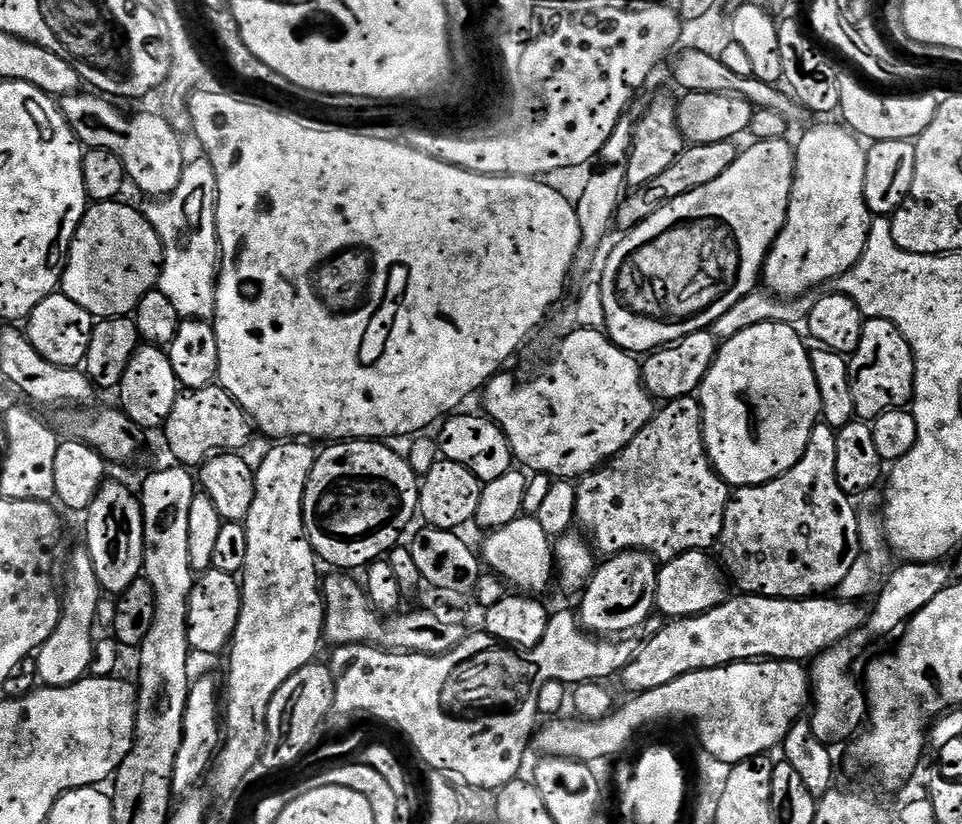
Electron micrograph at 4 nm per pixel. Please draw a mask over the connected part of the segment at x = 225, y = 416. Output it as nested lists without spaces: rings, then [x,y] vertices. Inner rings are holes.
[[[214,383],[181,391],[174,402],[174,410],[170,410],[170,418],[166,418],[162,435],[168,443],[169,454],[176,459],[173,461],[189,470],[196,470],[210,456],[236,454],[244,450],[240,448],[246,447],[248,439],[254,436],[254,425],[232,395],[219,383]]]

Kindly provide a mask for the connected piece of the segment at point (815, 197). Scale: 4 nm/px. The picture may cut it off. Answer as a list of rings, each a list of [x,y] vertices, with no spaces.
[[[843,123],[837,124],[816,124],[800,141],[795,141],[794,151],[796,153],[796,178],[792,182],[792,193],[790,194],[790,202],[788,203],[788,217],[782,226],[782,230],[778,234],[778,238],[772,243],[772,248],[768,252],[768,257],[764,263],[762,273],[762,284],[771,295],[781,298],[795,298],[797,296],[806,296],[815,293],[819,284],[834,282],[843,272],[849,272],[856,263],[862,258],[862,250],[868,241],[868,227],[874,219],[871,212],[866,206],[866,198],[862,185],[866,182],[866,148],[862,143],[861,137],[855,132],[849,130]]]

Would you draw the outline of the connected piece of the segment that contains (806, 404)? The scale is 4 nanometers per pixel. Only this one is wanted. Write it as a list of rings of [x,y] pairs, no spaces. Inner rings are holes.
[[[766,322],[762,326],[750,326],[750,330],[742,330],[742,334],[734,334],[734,338],[719,345],[714,362],[698,389],[708,457],[716,473],[733,489],[758,486],[786,474],[786,470],[802,458],[810,434],[821,419],[810,348],[804,345],[805,337],[796,331],[791,324]]]

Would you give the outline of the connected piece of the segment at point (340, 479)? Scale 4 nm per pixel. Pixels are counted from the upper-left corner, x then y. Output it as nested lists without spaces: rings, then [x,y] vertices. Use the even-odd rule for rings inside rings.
[[[346,440],[343,442],[332,442],[327,445],[325,452],[321,451],[314,462],[314,470],[310,470],[310,482],[306,482],[306,494],[304,495],[304,525],[306,526],[306,534],[310,538],[312,548],[316,551],[317,557],[321,561],[324,560],[336,570],[356,570],[352,568],[367,569],[369,564],[373,564],[375,560],[387,557],[393,548],[401,543],[400,535],[407,530],[412,524],[412,519],[417,519],[420,510],[420,482],[421,477],[416,475],[407,459],[403,455],[400,456],[391,448],[391,443],[381,442],[379,440]]]

